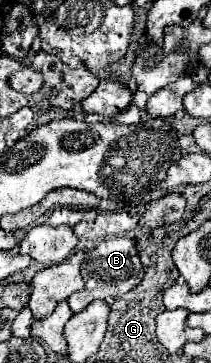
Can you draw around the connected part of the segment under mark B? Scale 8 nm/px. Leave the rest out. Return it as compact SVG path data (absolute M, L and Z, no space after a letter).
M110 238L100 242L92 252L86 254L80 274L86 282L84 290L72 294L68 298L68 304L72 308L72 312L82 312L92 300L96 298L118 298L122 294L126 294L128 290L132 290L134 286L138 286L144 278L144 266L138 258L138 250L136 250L136 242L128 240L128 238Z

